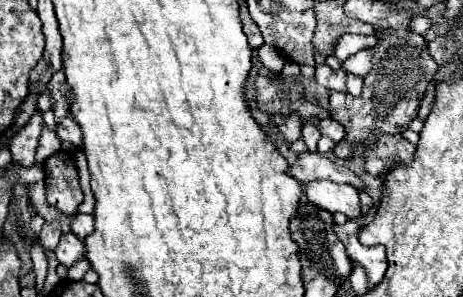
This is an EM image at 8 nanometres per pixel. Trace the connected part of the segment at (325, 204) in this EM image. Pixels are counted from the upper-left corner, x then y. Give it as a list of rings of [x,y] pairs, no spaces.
[[[313,180],[305,184],[305,196],[315,206],[329,210],[329,212],[341,212],[347,218],[361,216],[361,204],[359,204],[359,192],[349,184],[335,184],[331,180]]]

